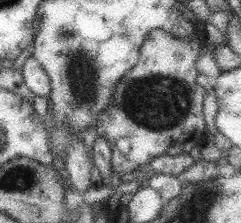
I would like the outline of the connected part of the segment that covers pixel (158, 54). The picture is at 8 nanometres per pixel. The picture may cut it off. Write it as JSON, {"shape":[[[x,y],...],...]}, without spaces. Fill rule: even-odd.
{"shape":[[[199,23],[195,25],[193,33],[187,37],[175,37],[165,32],[164,29],[153,29],[147,33],[141,45],[137,62],[126,74],[123,74],[109,98],[109,106],[105,106],[95,119],[96,134],[109,143],[113,172],[127,174],[132,170],[146,169],[148,163],[157,156],[188,154],[191,148],[202,146],[207,137],[201,113],[206,90],[196,82],[198,72],[195,64],[199,48],[205,45],[204,38],[205,33],[199,27]],[[118,138],[125,138],[130,142],[129,152],[121,153],[117,150],[115,141]]]}

